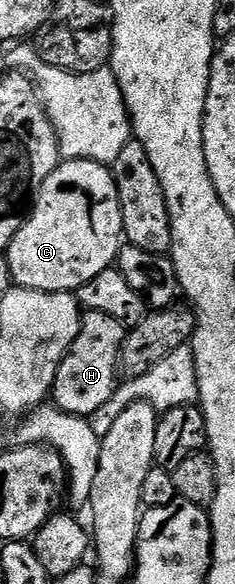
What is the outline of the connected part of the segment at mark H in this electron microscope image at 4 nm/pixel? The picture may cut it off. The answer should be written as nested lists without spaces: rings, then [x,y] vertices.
[[[85,310],[82,313],[79,334],[59,364],[51,391],[52,405],[64,414],[89,419],[116,392],[122,340],[122,335],[117,334],[117,330],[119,331],[119,323],[111,320],[111,316],[103,316],[103,312]]]

